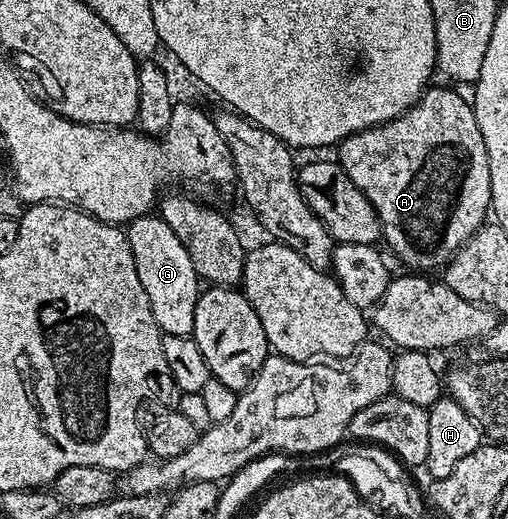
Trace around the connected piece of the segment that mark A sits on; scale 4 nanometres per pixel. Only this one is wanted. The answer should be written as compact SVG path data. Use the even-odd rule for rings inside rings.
M430 87L407 113L345 137L336 146L336 160L372 203L382 224L382 241L414 271L441 270L446 262L487 220L491 212L490 172L484 135L476 123L473 104L450 89Z

